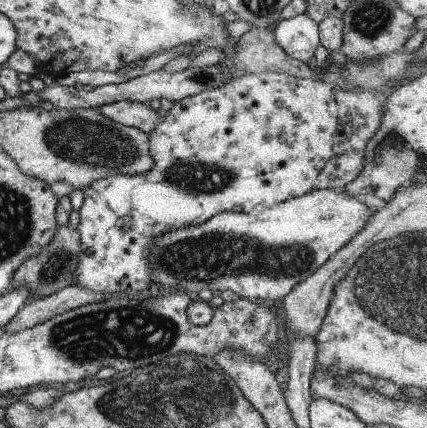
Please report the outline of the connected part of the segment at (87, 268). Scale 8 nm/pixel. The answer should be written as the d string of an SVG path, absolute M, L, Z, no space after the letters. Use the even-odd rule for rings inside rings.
M262 71L246 72L240 76L232 77L223 84L201 93L184 97L182 100L170 104L167 110L163 111L161 120L147 134L148 154L152 161L152 167L147 171L135 173L133 175L110 175L102 179L95 180L81 189L83 193L83 204L79 208L79 225L77 227L78 240L80 243L79 263L75 270L75 285L83 289L91 290L93 293L103 293L113 296L113 294L123 294L127 292L149 292L149 274L146 264L146 246L150 240L172 229L181 229L190 225L197 225L206 222L210 217L226 211L236 211L257 215L263 210L286 202L288 199L299 197L310 192L317 174L324 168L331 155L331 144L334 131L337 129L336 103L332 86L322 80L299 79L289 77L284 73Z

